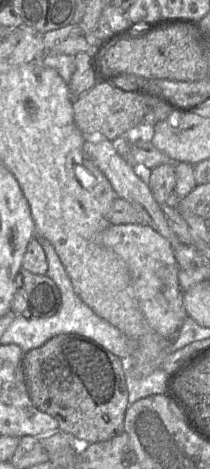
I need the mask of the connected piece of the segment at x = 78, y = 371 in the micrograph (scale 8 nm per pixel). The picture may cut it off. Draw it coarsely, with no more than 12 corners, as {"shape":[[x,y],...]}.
{"shape":[[75,333],[24,354],[33,404],[82,443],[122,431],[123,361]]}

